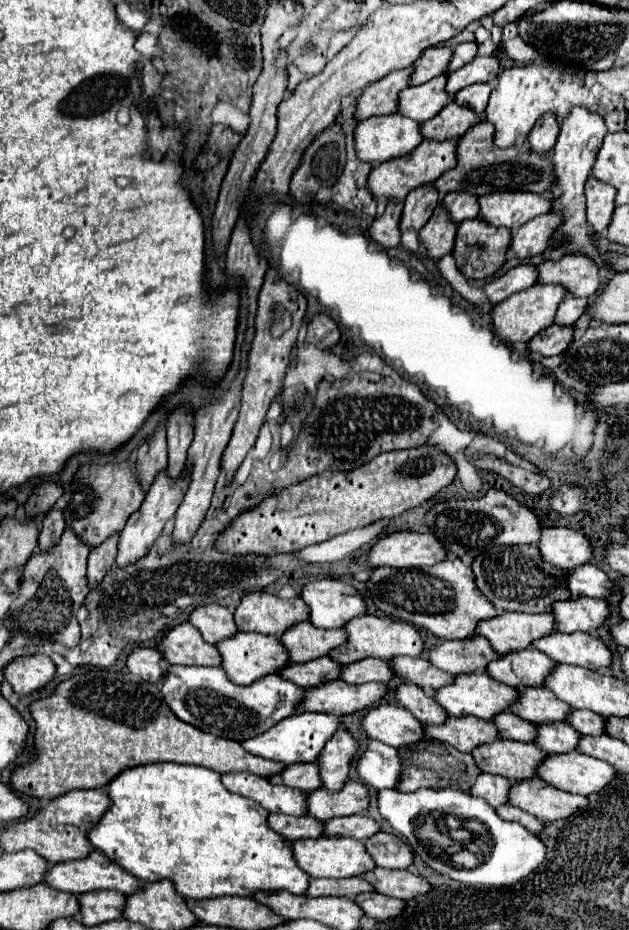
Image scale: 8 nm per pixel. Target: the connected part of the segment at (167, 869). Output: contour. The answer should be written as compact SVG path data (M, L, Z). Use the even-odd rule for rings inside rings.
M171 762L145 764L121 772L111 786L107 786L107 792L113 806L91 830L91 844L143 882L171 880L181 896L195 900L253 896L259 890L289 890L291 894L305 894L309 888L309 876L297 866L291 846L269 828L269 812L253 800L229 792L221 782L219 772Z

